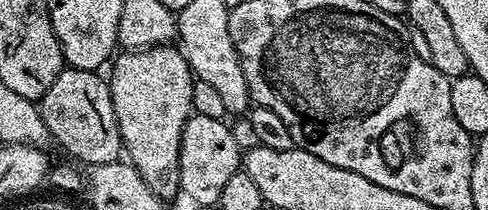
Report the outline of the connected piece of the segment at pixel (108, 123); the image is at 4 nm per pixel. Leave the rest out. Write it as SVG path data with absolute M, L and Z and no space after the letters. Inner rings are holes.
M65 67L58 78L54 78L54 86L50 86L50 90L46 90L46 94L38 101L40 117L49 137L54 144L56 140L62 151L69 152L73 161L81 160L76 162L84 166L120 160L124 146L108 80L100 75L99 71Z

